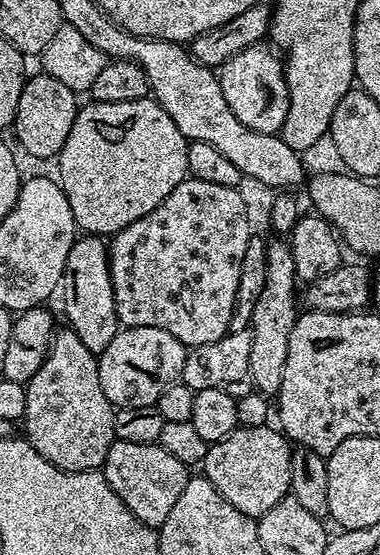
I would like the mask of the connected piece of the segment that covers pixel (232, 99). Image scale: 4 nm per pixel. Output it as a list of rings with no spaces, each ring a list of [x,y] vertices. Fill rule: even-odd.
[[[269,43],[253,44],[240,54],[228,58],[217,73],[220,82],[220,90],[224,90],[224,98],[231,108],[232,114],[257,132],[271,134],[281,133],[284,126],[284,118],[288,114],[290,105],[290,91],[286,85],[286,70],[284,60],[269,48]]]

